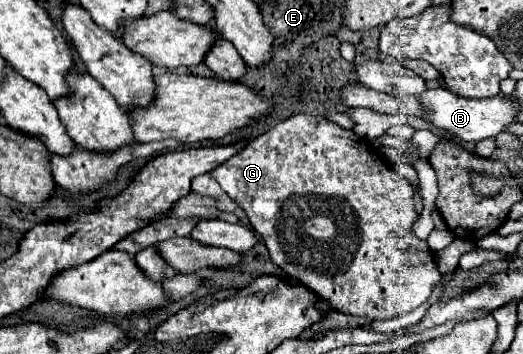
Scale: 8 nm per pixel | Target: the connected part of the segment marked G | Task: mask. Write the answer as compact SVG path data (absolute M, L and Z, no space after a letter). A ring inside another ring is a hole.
M296 114L282 120L252 140L242 152L216 166L210 176L244 208L252 228L264 238L272 262L290 278L320 292L320 296L340 312L374 320L394 318L424 304L442 280L428 244L412 234L412 224L418 218L412 204L412 184L390 168L378 152L372 152L364 138L326 122L322 116ZM270 194L276 204L274 214L252 208L254 200L268 198Z

